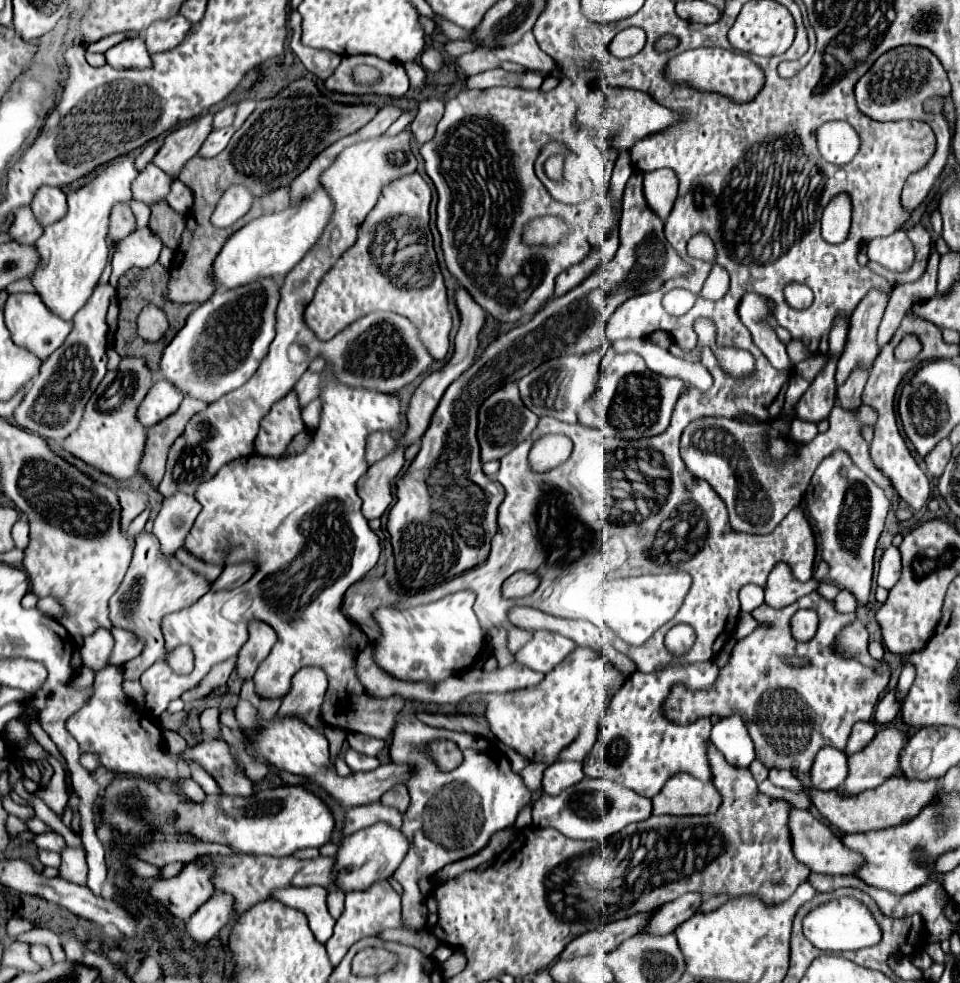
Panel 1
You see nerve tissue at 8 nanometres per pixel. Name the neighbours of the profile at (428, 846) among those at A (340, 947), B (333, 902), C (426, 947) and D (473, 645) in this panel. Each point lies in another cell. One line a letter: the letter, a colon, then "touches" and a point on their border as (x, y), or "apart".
A: touches (401, 912)
B: apart
C: touches (413, 931)
D: apart

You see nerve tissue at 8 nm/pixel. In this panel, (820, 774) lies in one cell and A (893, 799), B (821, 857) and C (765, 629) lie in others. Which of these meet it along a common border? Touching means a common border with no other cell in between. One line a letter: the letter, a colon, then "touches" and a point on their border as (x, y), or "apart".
A: touches (822, 790)
B: apart
C: touches (823, 748)

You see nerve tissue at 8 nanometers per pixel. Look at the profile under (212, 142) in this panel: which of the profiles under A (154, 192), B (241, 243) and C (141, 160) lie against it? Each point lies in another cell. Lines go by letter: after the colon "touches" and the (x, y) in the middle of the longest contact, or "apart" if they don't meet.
A: apart
B: apart
C: apart

